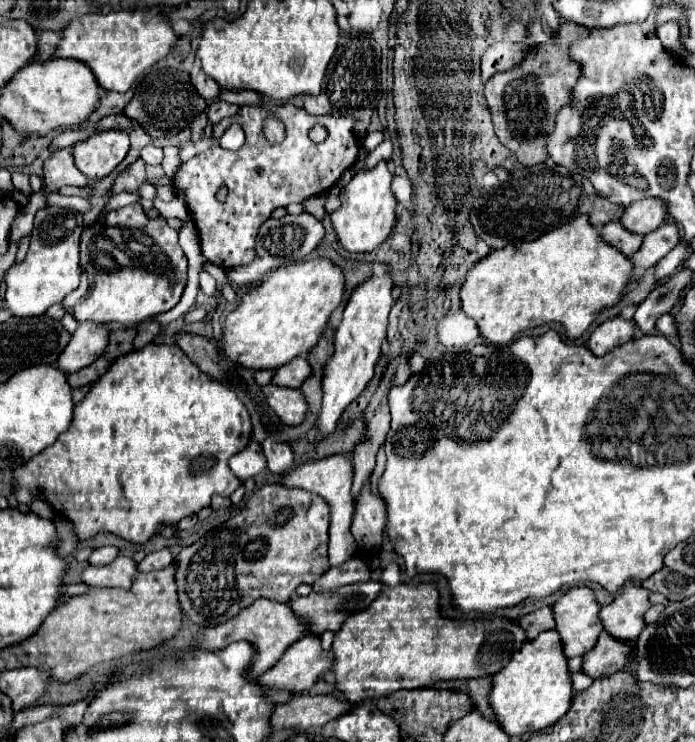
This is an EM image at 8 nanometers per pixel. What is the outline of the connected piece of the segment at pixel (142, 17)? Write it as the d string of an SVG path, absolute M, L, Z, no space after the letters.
M123 10L111 14L85 14L81 18L71 20L61 34L61 40L51 58L71 58L87 64L103 90L109 92L127 92L135 78L151 68L155 62L165 58L177 34L171 28L171 22L155 14L147 20L147 12L143 10Z

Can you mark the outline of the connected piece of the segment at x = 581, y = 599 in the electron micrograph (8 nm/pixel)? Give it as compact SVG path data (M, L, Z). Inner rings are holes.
M569 588L569 590L553 604L555 630L559 632L565 658L583 656L585 652L589 652L589 648L593 648L593 644L597 642L597 636L603 632L601 622L597 622L597 612L599 612L599 610L601 610L601 606L597 604L597 600L595 600L595 596L593 596L593 590L589 590L589 588Z

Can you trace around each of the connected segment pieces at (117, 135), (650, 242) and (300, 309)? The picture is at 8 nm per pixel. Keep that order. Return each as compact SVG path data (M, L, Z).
M121 130L99 132L73 148L77 168L89 178L105 178L123 162L129 150L129 134Z
M663 224L657 230L649 232L643 238L641 248L629 258L633 264L629 282L639 282L643 278L645 270L655 266L665 254L669 254L677 242L679 242L679 230L675 224Z
M327 258L277 268L259 286L247 292L239 306L227 314L219 352L241 368L275 370L297 356L309 354L341 300L343 272Z

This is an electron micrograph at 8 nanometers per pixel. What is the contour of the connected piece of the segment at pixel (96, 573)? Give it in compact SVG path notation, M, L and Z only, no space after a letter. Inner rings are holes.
M117 554L117 558L103 566L87 566L81 574L81 582L87 586L107 586L107 588L131 588L131 578L137 570L137 564Z

